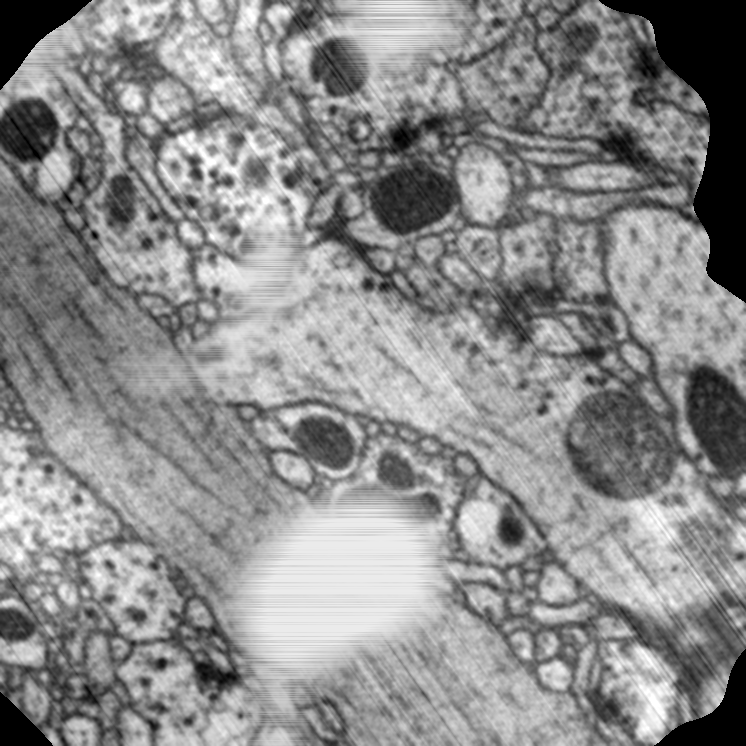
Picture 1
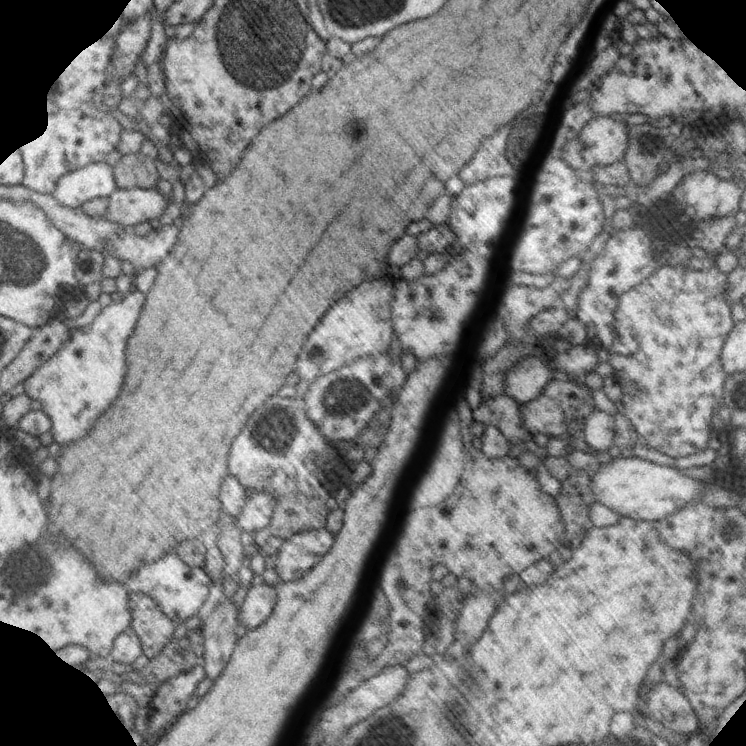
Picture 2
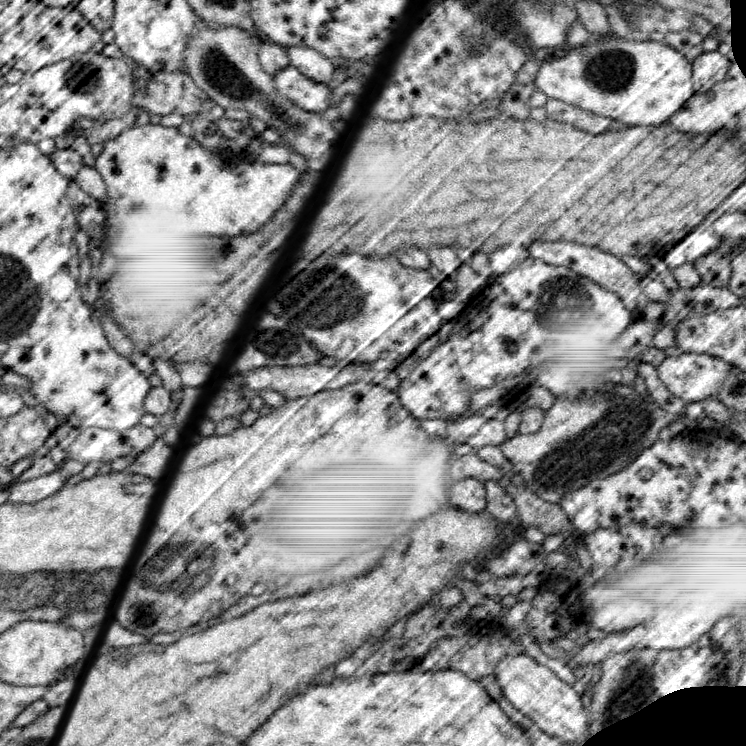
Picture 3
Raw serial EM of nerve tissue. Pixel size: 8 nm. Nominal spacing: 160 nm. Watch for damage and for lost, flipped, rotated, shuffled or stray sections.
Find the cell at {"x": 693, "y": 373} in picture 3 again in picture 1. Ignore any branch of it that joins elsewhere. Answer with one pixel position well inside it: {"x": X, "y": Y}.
{"x": 169, "y": 99}

